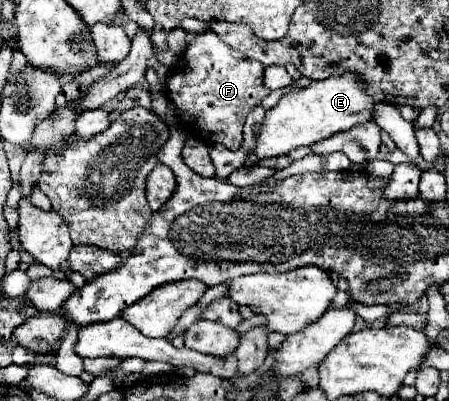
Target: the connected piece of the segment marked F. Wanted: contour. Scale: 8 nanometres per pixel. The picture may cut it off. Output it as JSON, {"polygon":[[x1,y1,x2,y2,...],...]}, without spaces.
{"polygon":[[214,31,196,35,180,57,168,81,168,97,178,109,180,125,194,137,222,143,236,151,242,145,242,127,248,113,270,93,262,83,264,65,228,47]]}

